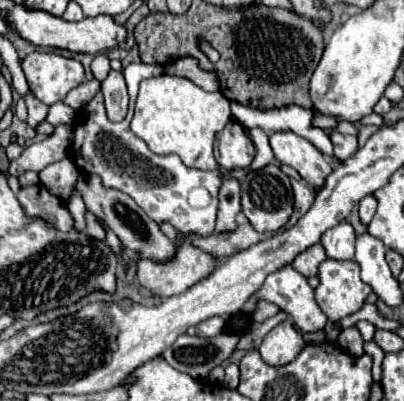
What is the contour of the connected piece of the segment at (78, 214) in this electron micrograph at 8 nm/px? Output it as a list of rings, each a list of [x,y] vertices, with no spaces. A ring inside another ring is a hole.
[[[75,191],[75,199],[71,199],[71,203],[67,205],[67,209],[71,211],[73,219],[75,219],[75,231],[83,233],[85,231],[85,215],[87,215],[87,209],[85,209],[85,203],[81,199],[81,195]]]

